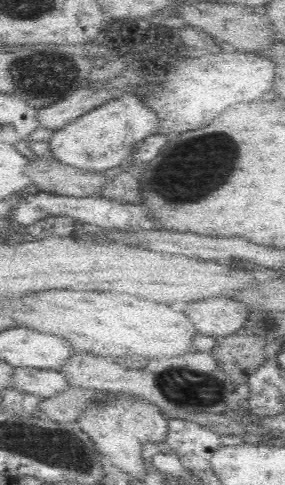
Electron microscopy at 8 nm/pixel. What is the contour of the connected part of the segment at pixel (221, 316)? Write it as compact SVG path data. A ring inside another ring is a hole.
M212 298L206 302L194 304L188 316L192 316L194 324L200 328L203 336L212 336L206 340L212 341L218 337L224 338L245 333L240 330L245 328L251 314L244 310L244 316L242 316L242 304L234 300Z

